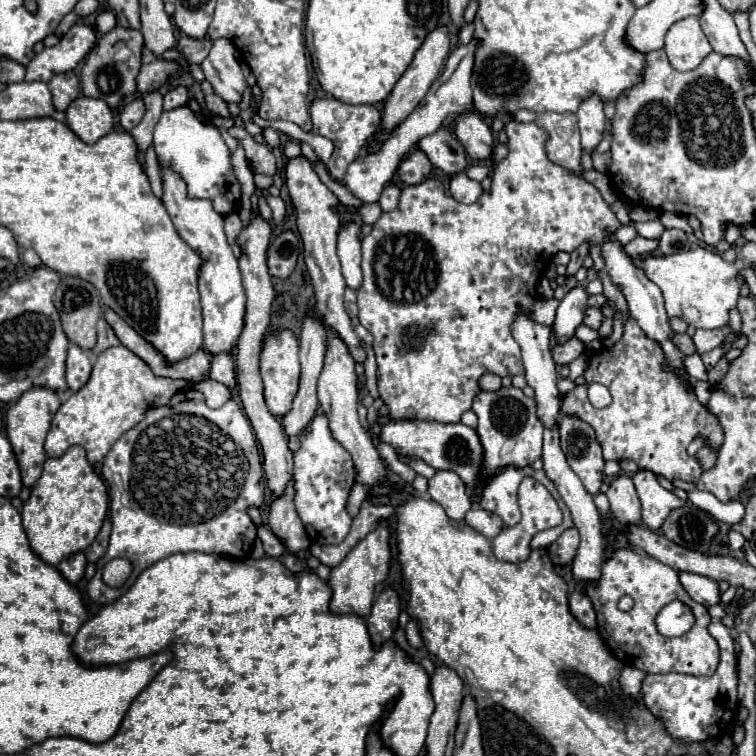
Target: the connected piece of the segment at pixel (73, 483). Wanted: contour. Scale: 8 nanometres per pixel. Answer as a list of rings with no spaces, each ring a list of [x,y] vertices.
[[[72,446],[60,458],[46,458],[42,476],[22,506],[22,524],[34,554],[50,566],[86,550],[96,538],[108,512],[108,490],[86,460],[82,446]]]

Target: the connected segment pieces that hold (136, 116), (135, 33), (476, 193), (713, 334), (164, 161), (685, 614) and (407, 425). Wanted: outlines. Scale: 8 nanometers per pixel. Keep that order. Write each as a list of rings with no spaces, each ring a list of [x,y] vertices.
[[[136,98],[134,102],[126,104],[122,110],[120,110],[120,126],[130,132],[144,116],[144,102],[140,98]]]
[[[116,26],[112,32],[100,36],[80,72],[84,96],[100,98],[110,108],[120,108],[124,98],[136,94],[136,74],[140,70],[142,48],[144,48],[144,40],[140,30],[128,30],[128,28]]]
[[[460,172],[460,174],[452,176],[452,180],[450,180],[450,192],[452,192],[452,196],[458,202],[472,204],[472,202],[476,202],[480,198],[482,186],[480,186],[480,182],[470,180],[464,172]]]
[[[730,326],[720,328],[720,330],[696,330],[696,334],[692,336],[698,354],[704,354],[708,350],[714,350],[718,346],[722,346],[722,342],[736,342],[736,336],[732,334]]]
[[[188,106],[162,112],[154,128],[154,150],[160,166],[174,170],[188,186],[188,198],[206,198],[212,202],[212,208],[226,216],[240,202],[240,184],[232,172],[230,152],[220,132],[200,122]]]
[[[678,600],[666,604],[656,616],[656,626],[664,632],[686,632],[692,626],[692,622],[692,610],[688,610],[688,606],[684,606]]]
[[[390,420],[380,428],[380,440],[390,444],[400,456],[418,458],[436,470],[452,470],[456,472],[470,490],[474,490],[478,482],[480,470],[480,440],[476,432],[464,424],[440,424],[432,420]]]

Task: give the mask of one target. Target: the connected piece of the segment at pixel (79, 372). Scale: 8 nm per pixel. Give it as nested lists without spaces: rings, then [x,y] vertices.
[[[70,344],[68,358],[66,358],[66,382],[68,382],[68,388],[72,392],[80,390],[88,382],[90,372],[92,372],[90,356],[80,346]]]

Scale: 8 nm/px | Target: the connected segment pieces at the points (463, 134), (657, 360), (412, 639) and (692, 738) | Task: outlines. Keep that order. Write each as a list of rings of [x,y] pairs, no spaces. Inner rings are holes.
[[[476,110],[464,112],[456,118],[454,134],[472,160],[486,160],[492,156],[492,132]]]
[[[626,318],[622,338],[612,348],[596,354],[584,376],[588,384],[604,384],[612,394],[612,404],[602,410],[594,408],[586,394],[588,384],[584,384],[562,396],[562,414],[576,416],[594,428],[604,460],[634,460],[638,468],[662,474],[668,480],[680,478],[696,482],[700,478],[702,468],[696,458],[686,454],[686,446],[696,436],[714,436],[714,446],[718,448],[724,440],[720,422],[700,406],[694,394],[688,398],[684,386],[680,386],[672,374],[664,374],[664,358],[660,358],[660,350],[644,338],[644,332],[632,318]]]
[[[410,620],[406,624],[406,638],[410,642],[410,646],[414,648],[422,648],[422,638],[420,638],[420,630],[418,630],[418,624],[414,620]]]
[[[722,622],[708,624],[710,636],[720,646],[720,664],[712,676],[684,676],[684,674],[646,674],[642,680],[642,700],[646,708],[662,720],[666,732],[682,744],[706,742],[720,738],[728,732],[728,726],[736,718],[738,696],[736,696],[736,662],[734,662],[734,638]]]

